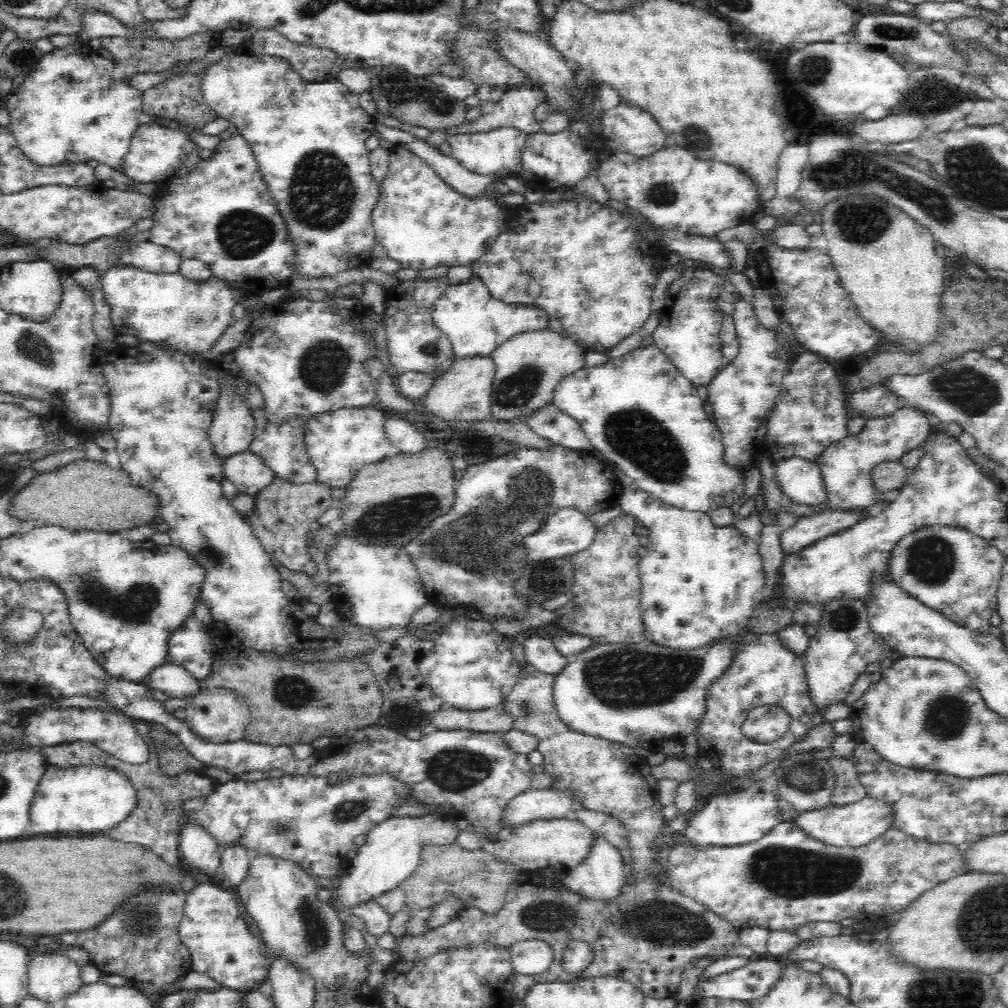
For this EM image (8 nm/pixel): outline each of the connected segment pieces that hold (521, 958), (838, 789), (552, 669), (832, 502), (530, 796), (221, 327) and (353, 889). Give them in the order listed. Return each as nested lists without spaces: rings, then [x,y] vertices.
[[[522,940],[509,950],[509,959],[515,974],[537,976],[549,970],[553,961],[552,948],[543,941]]]
[[[833,757],[828,760],[836,777],[835,788],[831,797],[833,806],[845,806],[867,798],[864,785],[858,780],[855,766],[844,758]]]
[[[534,635],[524,643],[526,660],[530,661],[536,670],[543,674],[556,676],[568,664],[566,657],[558,651],[551,639]]]
[[[900,408],[888,418],[868,420],[860,436],[846,436],[830,445],[816,461],[828,491],[828,506],[822,510],[859,509],[871,505],[882,494],[872,488],[871,469],[880,462],[898,461],[912,448],[922,446],[931,431],[926,415],[911,408]]]
[[[546,788],[528,790],[518,794],[508,802],[504,814],[500,814],[502,829],[512,829],[525,826],[529,822],[541,819],[558,819],[570,815],[570,810],[578,806],[569,792],[560,792]]]
[[[122,264],[112,265],[101,274],[99,281],[110,309],[114,336],[130,335],[148,342],[165,342],[176,351],[198,356],[210,349],[234,321],[231,310],[240,294],[216,276],[206,282],[196,282],[179,272],[152,274]]]
[[[438,813],[424,816],[390,817],[378,824],[368,834],[366,842],[352,864],[340,874],[336,881],[335,898],[340,908],[350,908],[360,901],[375,899],[379,894],[402,884],[416,871],[421,860],[421,849],[428,846],[447,846],[456,843],[461,833],[456,822],[449,816]]]

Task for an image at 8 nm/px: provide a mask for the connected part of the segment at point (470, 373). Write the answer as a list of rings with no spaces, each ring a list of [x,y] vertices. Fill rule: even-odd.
[[[475,357],[453,362],[419,400],[426,416],[444,422],[480,422],[491,415],[492,382],[495,367],[490,357]]]

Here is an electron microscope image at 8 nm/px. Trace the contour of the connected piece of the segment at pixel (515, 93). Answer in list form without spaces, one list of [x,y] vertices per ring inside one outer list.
[[[535,85],[509,90],[495,103],[482,102],[481,116],[477,121],[472,124],[463,123],[447,131],[453,135],[511,127],[530,135],[542,130],[534,114],[542,102],[545,102],[545,96]]]

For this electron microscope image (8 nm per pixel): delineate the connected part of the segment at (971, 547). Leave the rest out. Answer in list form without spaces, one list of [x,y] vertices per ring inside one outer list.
[[[928,526],[912,531],[899,540],[888,552],[887,574],[906,594],[935,610],[944,618],[951,619],[974,633],[987,634],[990,630],[990,618],[997,612],[997,590],[1005,557],[1000,550],[986,542],[980,536],[973,536],[956,526]]]

